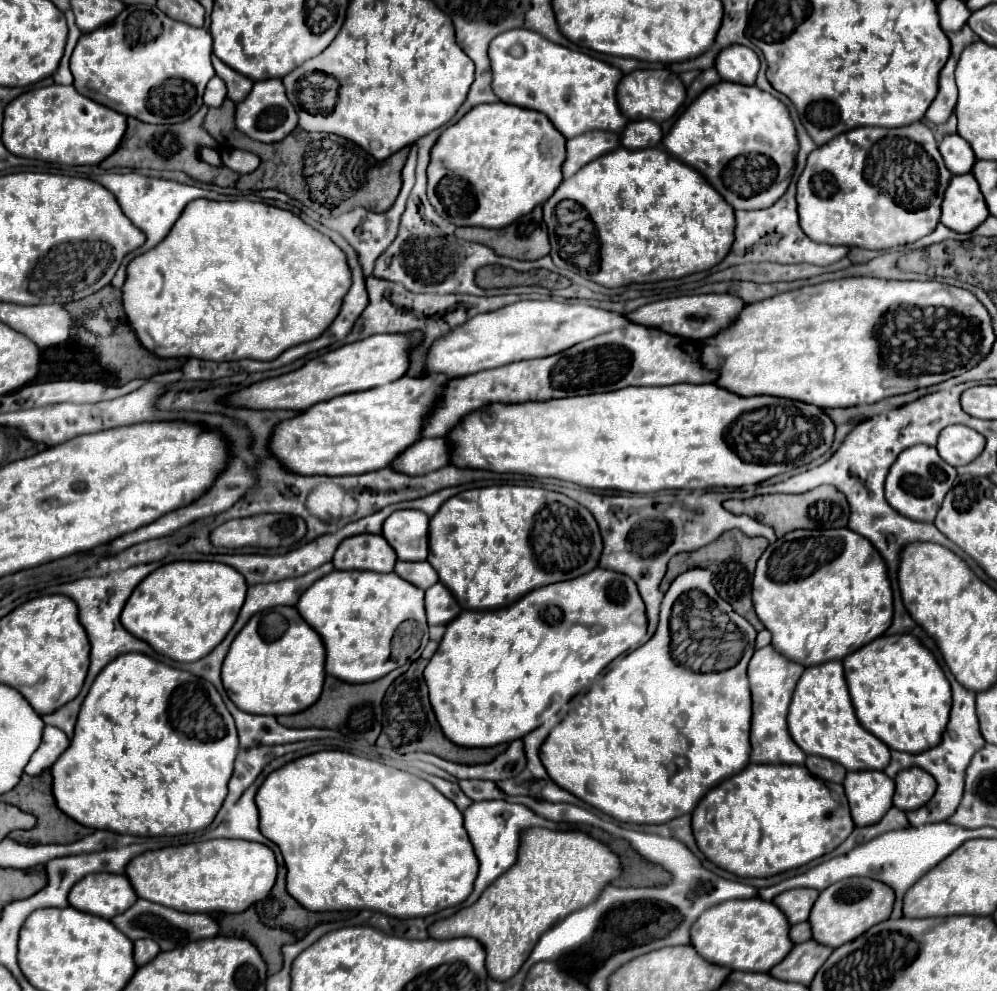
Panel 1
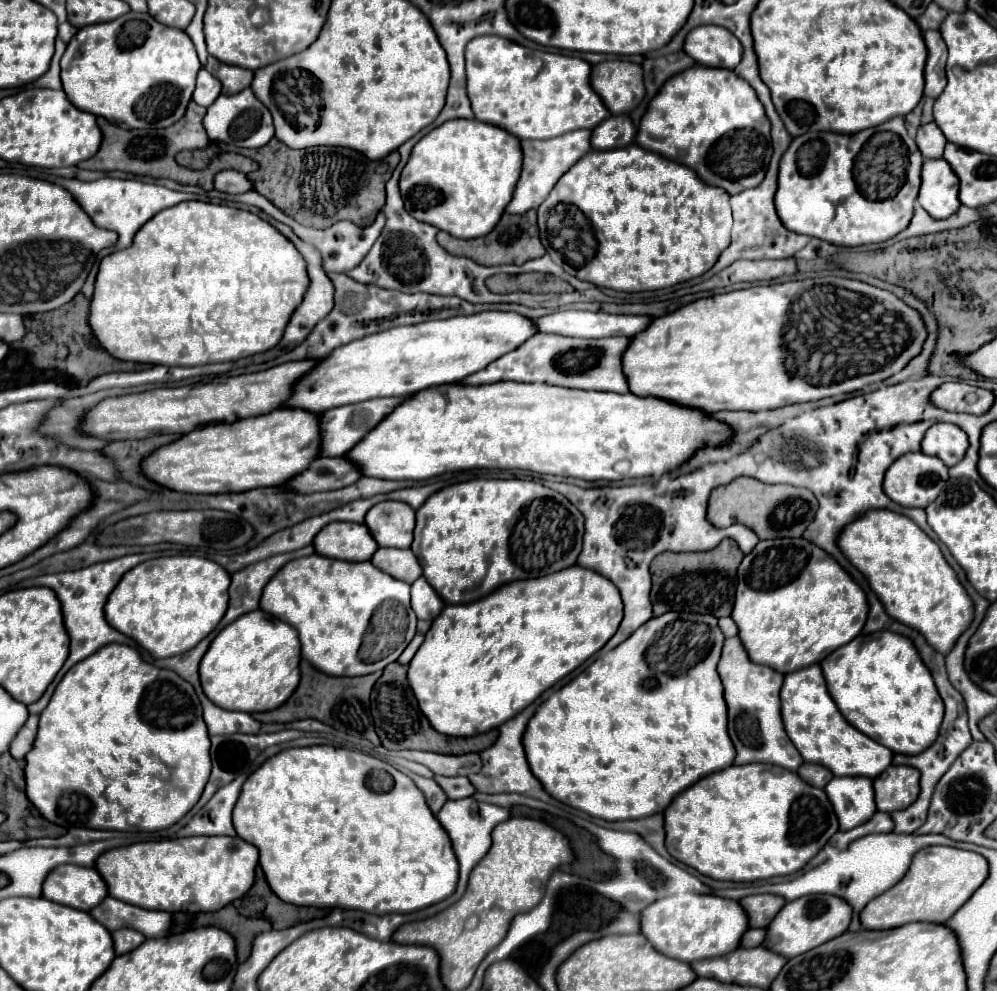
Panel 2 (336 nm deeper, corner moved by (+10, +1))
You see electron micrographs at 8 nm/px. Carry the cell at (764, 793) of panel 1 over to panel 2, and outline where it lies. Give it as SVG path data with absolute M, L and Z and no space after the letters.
M764 763L730 765L672 799L664 811L666 849L684 865L718 881L758 881L800 871L838 831L836 813L822 789L804 783L798 773Z

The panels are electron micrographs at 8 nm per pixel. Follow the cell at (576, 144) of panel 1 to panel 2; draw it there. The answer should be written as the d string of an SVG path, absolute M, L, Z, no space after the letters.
M588 129L570 131L566 135L560 135L560 137L554 137L554 139L546 139L546 141L522 141L520 145L522 145L522 155L524 155L522 173L520 173L518 183L516 183L516 191L512 195L512 201L506 207L506 211L512 213L512 215L522 215L528 209L538 207L548 197L552 187L558 183L558 179L580 157L584 157L592 149L590 147L590 131Z

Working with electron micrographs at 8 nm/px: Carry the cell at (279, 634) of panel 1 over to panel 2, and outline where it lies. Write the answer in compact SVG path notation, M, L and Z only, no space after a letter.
M260 609L238 617L234 623L224 627L210 643L206 655L200 661L200 681L206 697L218 707L230 711L258 713L280 707L294 693L300 681L300 641L296 629L280 619L264 615L264 611Z

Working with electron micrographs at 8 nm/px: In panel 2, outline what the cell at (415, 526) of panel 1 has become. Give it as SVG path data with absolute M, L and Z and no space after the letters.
M382 501L366 513L364 523L378 547L408 549L413 542L414 517L416 513L410 505L402 501Z

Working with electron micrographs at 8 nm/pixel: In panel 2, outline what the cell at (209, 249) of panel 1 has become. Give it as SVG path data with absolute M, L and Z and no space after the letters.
M184 201L154 215L126 249L100 261L88 325L98 343L122 361L168 367L238 361L278 345L294 307L302 303L306 287L304 257L270 223L228 205Z

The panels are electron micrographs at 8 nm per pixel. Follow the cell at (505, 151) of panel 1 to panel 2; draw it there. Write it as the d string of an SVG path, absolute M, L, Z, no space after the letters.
M452 119L422 137L400 175L404 209L460 239L488 235L510 203L520 179L522 149L518 137L476 119Z

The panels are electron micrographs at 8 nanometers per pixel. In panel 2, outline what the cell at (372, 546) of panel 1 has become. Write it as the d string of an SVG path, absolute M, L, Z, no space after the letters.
M344 521L328 523L328 527L316 535L314 547L318 555L344 561L370 561L378 549L366 525Z

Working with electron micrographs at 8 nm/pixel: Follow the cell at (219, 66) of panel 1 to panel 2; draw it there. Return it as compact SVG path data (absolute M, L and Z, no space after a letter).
M208 57L206 69L216 79L220 79L224 95L232 95L232 93L238 93L238 91L250 87L250 83L254 79L254 71L242 69L242 67L236 67L236 65L226 65L226 63L218 61L216 57Z

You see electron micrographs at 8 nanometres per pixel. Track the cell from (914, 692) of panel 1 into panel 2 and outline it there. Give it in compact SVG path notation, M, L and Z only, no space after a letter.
M892 631L858 635L848 645L830 653L820 667L828 683L828 693L844 719L874 741L894 753L906 755L918 755L936 741L944 703L928 667L924 667L908 637Z

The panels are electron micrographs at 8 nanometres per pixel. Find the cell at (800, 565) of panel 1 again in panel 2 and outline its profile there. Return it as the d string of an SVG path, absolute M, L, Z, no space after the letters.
M806 539L760 541L738 567L738 589L732 615L738 625L738 637L748 657L758 665L768 665L780 673L792 673L800 667L820 663L838 647L850 643L864 627L868 617L866 595L860 585L820 547Z

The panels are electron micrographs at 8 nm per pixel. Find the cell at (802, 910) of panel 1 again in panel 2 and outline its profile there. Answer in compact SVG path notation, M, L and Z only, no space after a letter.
M750 895L740 899L740 905L748 915L750 927L768 927L768 923L774 919L784 903L786 901L778 895Z

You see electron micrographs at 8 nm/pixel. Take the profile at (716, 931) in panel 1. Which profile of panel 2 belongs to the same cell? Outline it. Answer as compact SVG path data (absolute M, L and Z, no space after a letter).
M672 895L668 899L656 899L656 903L640 911L640 933L656 945L662 955L684 963L726 955L738 949L746 929L748 917L740 903L716 895Z

